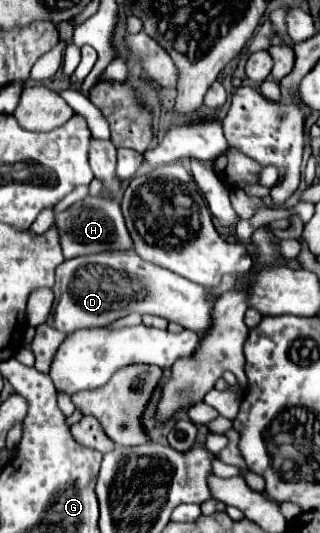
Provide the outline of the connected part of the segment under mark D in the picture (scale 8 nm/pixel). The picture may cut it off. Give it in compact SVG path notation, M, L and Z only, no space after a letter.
M97 253L63 261L55 271L55 305L47 325L61 333L71 333L81 327L109 325L129 313L157 315L179 323L195 333L205 333L211 323L215 297L205 287L191 283L167 269L145 263L139 255L129 253Z

